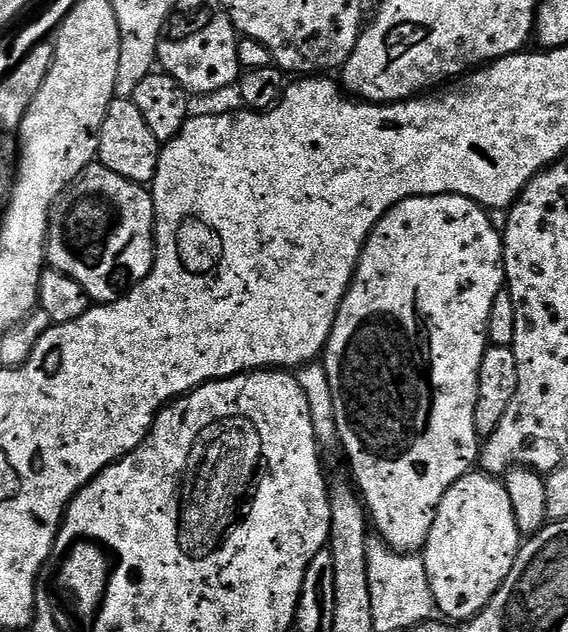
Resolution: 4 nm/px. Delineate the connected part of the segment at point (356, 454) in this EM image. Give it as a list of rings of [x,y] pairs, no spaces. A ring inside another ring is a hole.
[[[409,196],[400,204],[395,204],[368,233],[368,241],[360,252],[356,273],[352,284],[330,330],[330,336],[322,353],[322,363],[328,375],[328,385],[332,395],[332,421],[336,424],[336,436],[352,463],[356,475],[355,487],[366,505],[367,515],[374,528],[380,532],[379,539],[394,552],[416,554],[428,541],[430,526],[446,490],[458,482],[479,461],[482,437],[474,426],[474,406],[478,398],[478,370],[482,366],[482,354],[490,347],[488,343],[488,319],[494,298],[505,291],[504,279],[504,242],[501,233],[491,224],[489,213],[473,202],[469,196]]]

